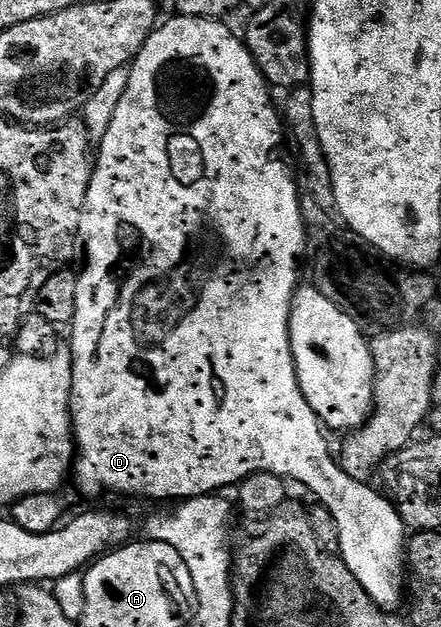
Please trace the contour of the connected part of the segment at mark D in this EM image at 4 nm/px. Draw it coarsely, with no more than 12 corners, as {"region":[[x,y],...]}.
{"region":[[222,20],[158,26],[98,142],[74,476],[304,485],[405,601],[399,510],[291,354],[285,121]]}

